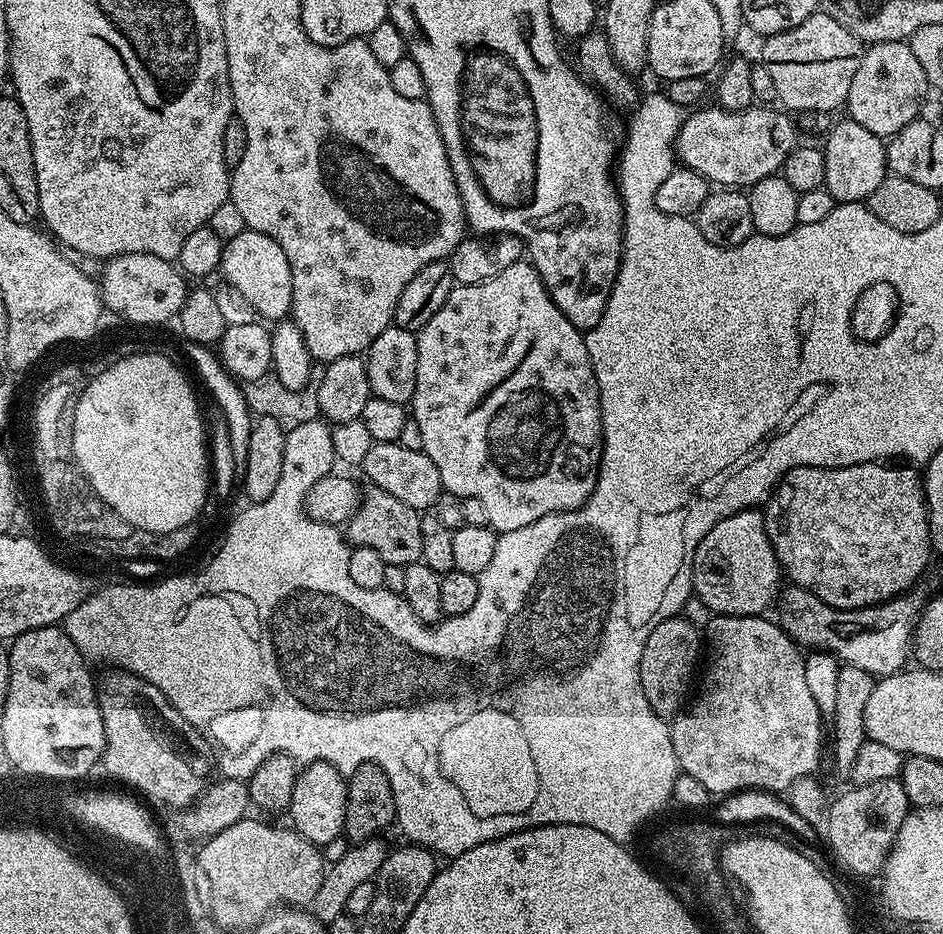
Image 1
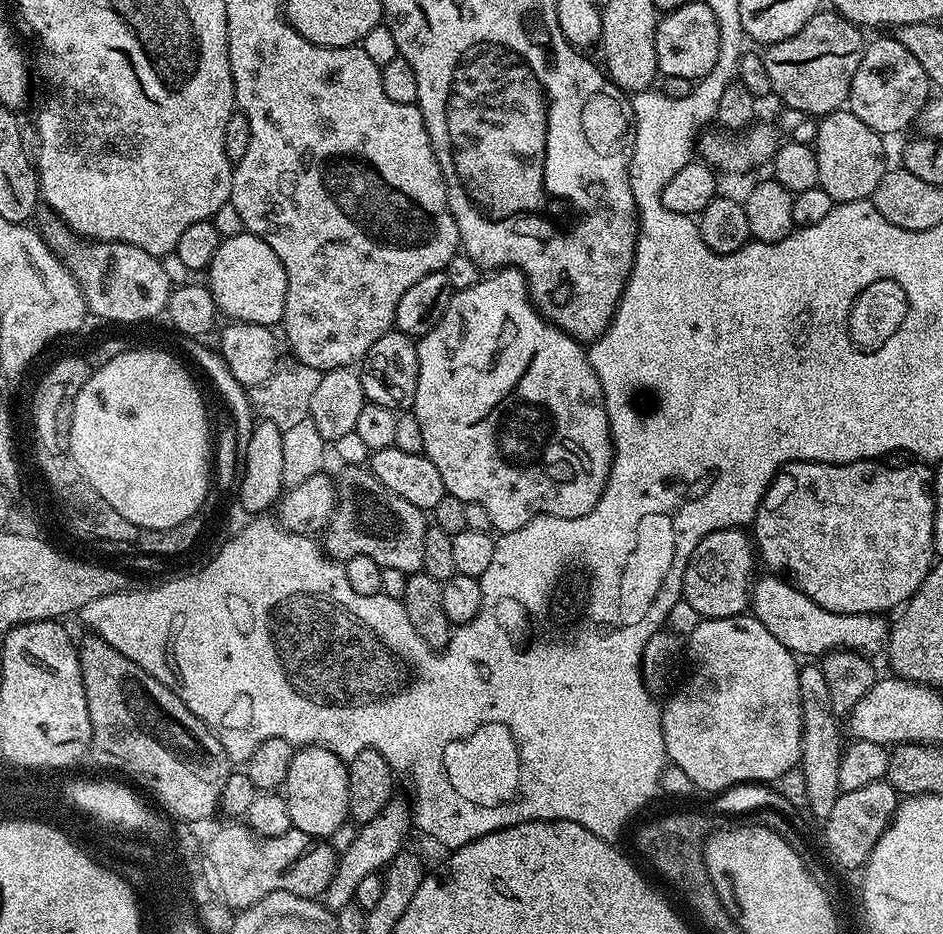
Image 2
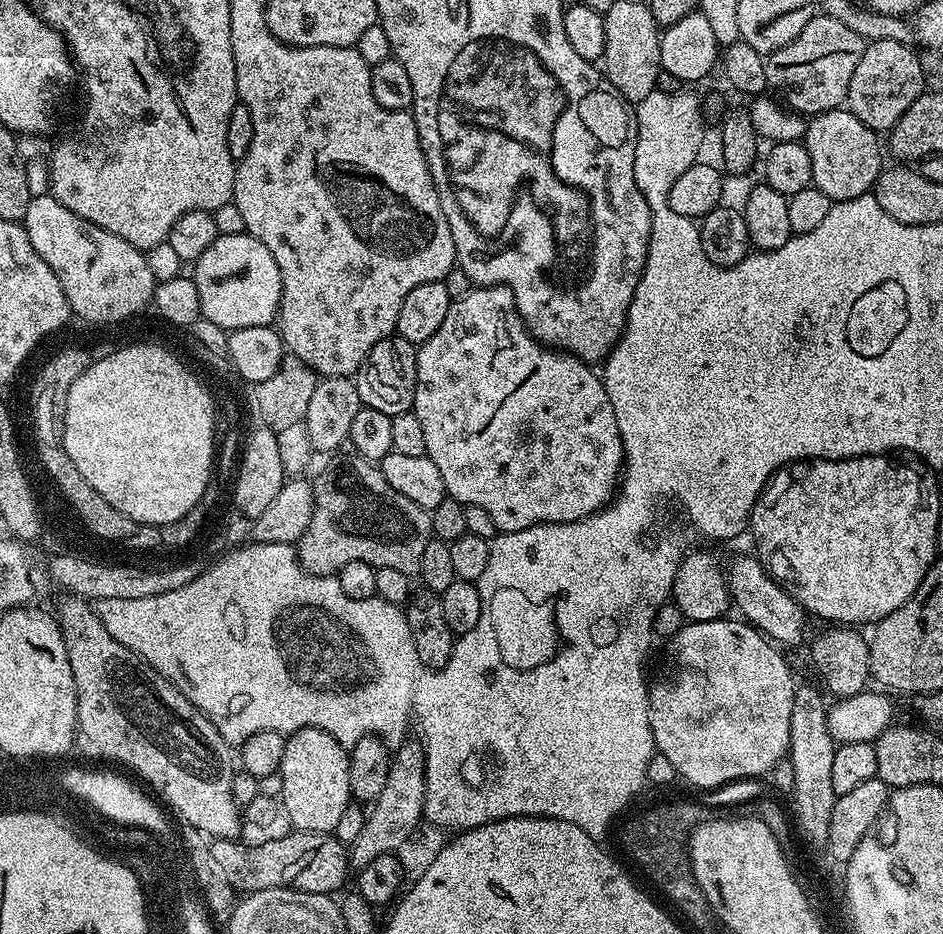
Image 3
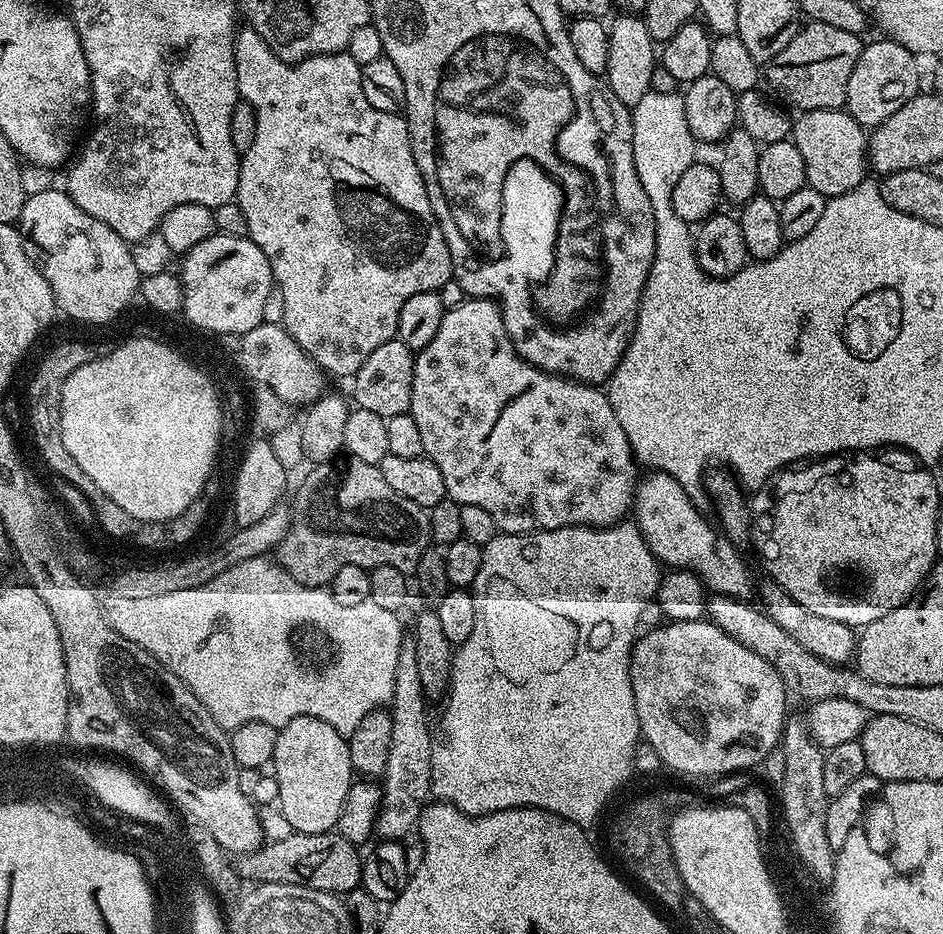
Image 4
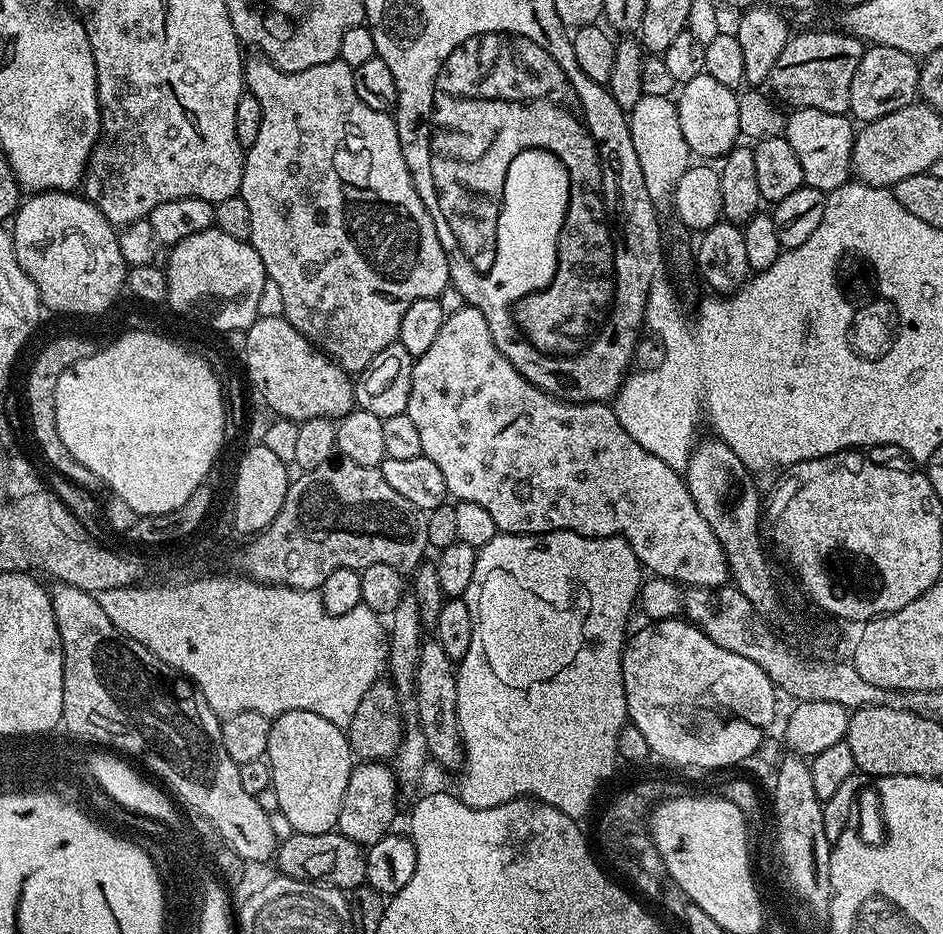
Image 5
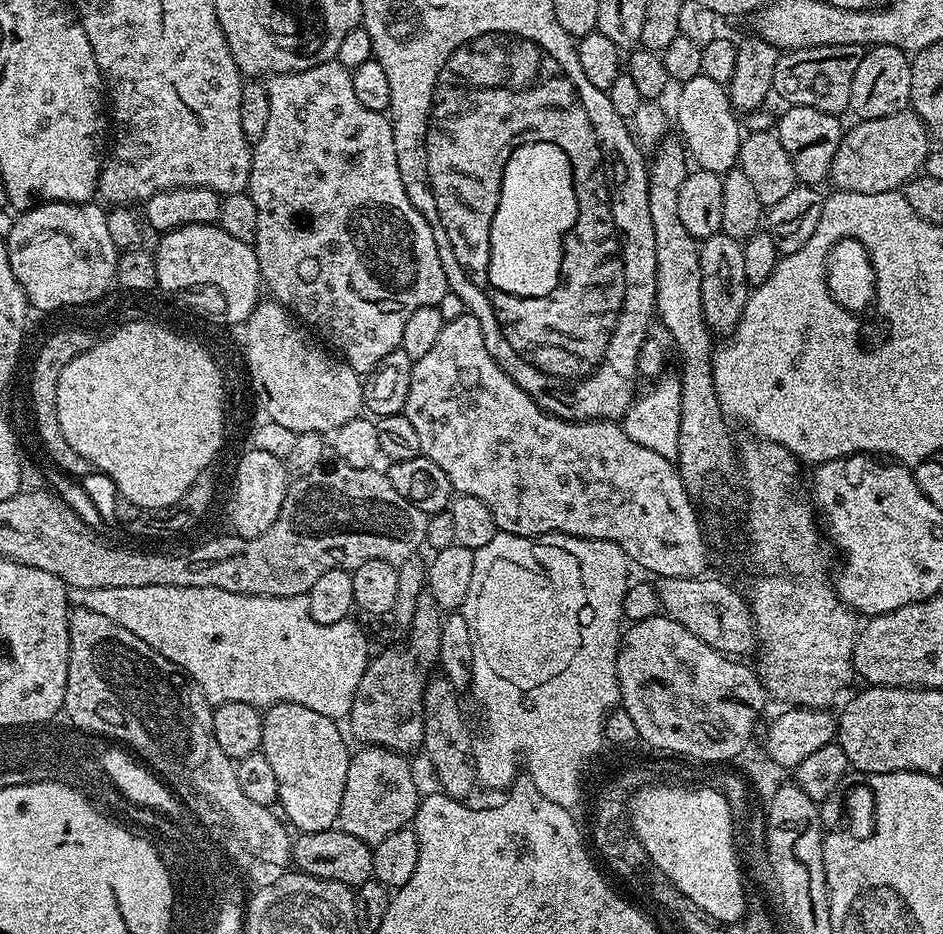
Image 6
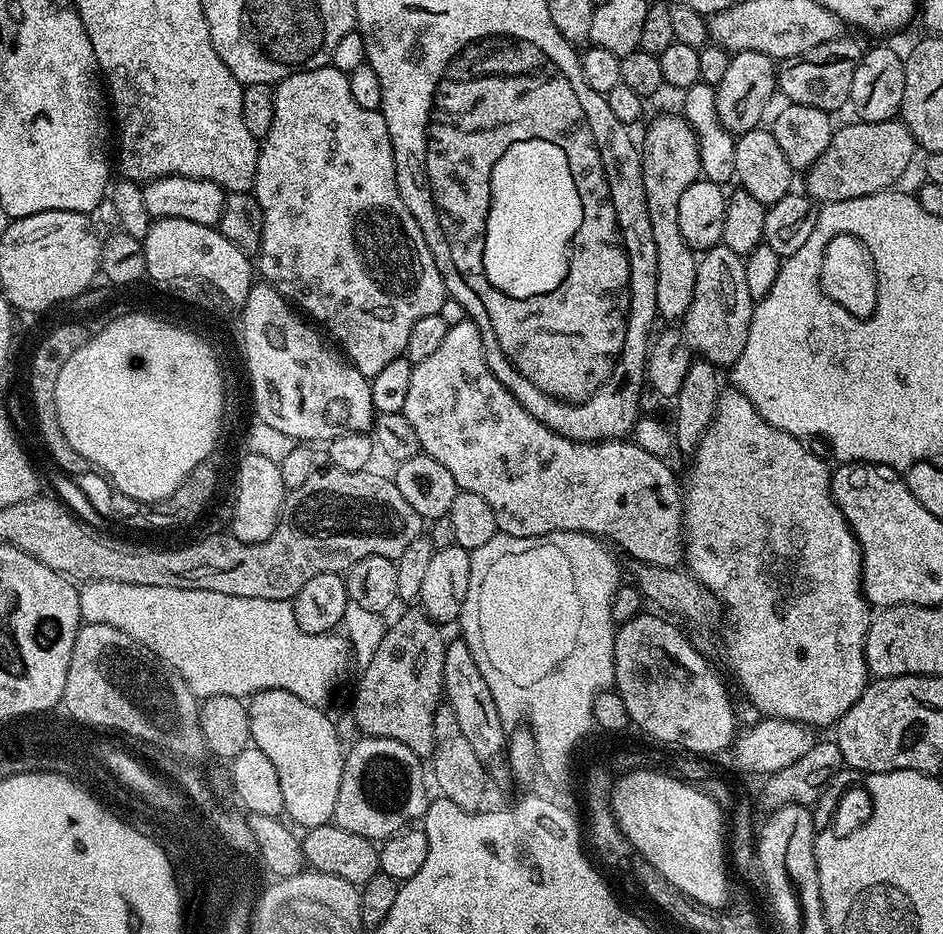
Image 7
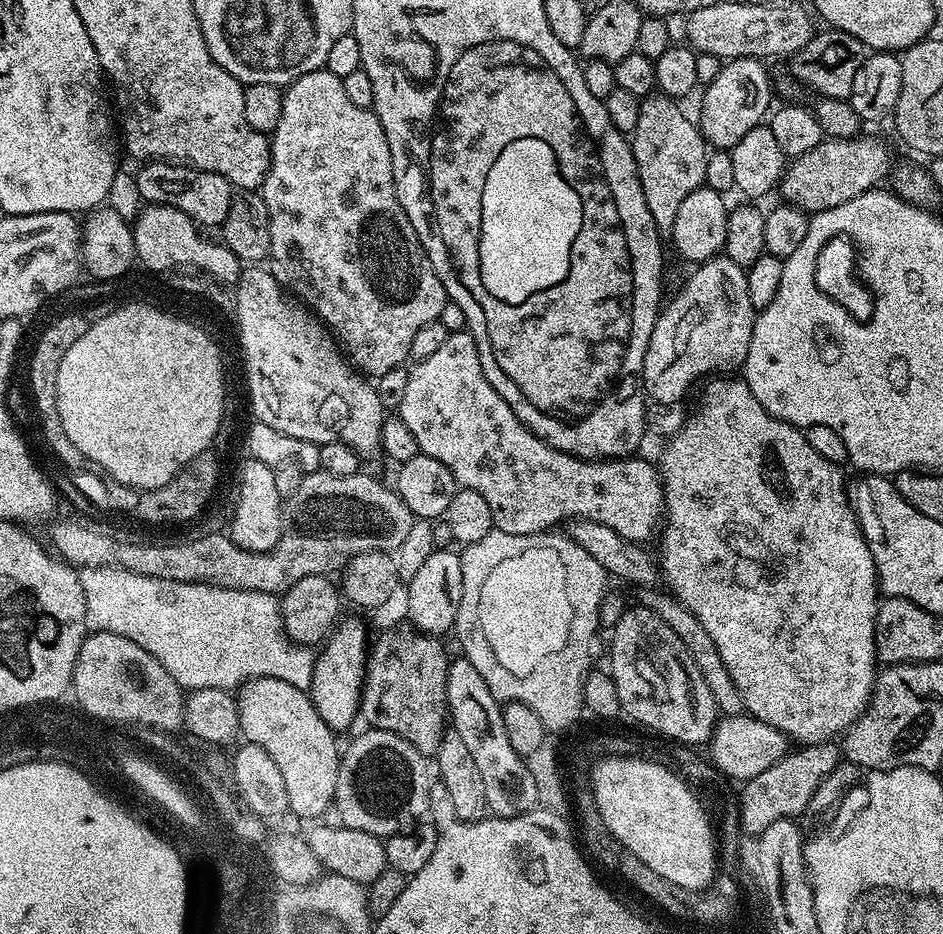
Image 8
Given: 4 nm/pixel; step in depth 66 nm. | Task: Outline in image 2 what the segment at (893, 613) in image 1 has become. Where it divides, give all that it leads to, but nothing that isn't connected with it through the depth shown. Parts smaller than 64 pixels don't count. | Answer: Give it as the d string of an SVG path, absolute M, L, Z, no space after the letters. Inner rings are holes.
M775 574L755 577L750 593L750 612L758 622L762 622L762 626L766 626L766 630L770 630L770 634L774 634L774 638L778 638L778 642L782 642L782 646L786 646L786 650L800 658L820 658L838 648L873 654L888 643L890 624L883 615L870 612L834 614Z

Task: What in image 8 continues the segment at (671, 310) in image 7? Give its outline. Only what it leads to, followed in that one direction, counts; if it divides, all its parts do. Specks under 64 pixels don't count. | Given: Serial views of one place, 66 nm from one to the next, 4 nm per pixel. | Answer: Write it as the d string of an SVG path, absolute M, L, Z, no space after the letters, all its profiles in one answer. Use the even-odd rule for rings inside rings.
M653 94L641 99L638 110L638 126L630 133L630 143L634 162L638 170L638 178L642 182L642 194L646 198L646 206L650 209L650 218L654 218L656 229L661 234L671 233L674 218L678 218L678 210L682 201L694 190L705 187L708 178L709 145L706 143L699 127L680 109L681 105L671 96Z

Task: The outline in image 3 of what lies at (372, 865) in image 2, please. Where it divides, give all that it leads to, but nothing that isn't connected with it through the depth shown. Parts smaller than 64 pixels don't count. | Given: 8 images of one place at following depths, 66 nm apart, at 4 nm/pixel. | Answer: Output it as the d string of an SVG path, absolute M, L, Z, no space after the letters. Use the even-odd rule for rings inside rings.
M408 738L395 749L390 774L386 778L386 786L382 786L382 794L378 794L375 800L371 801L364 817L362 831L350 845L351 867L359 870L370 866L370 862L374 862L374 858L382 858L382 854L399 853L401 851L399 848L415 834L416 827L424 820L425 798L424 745L419 739Z

